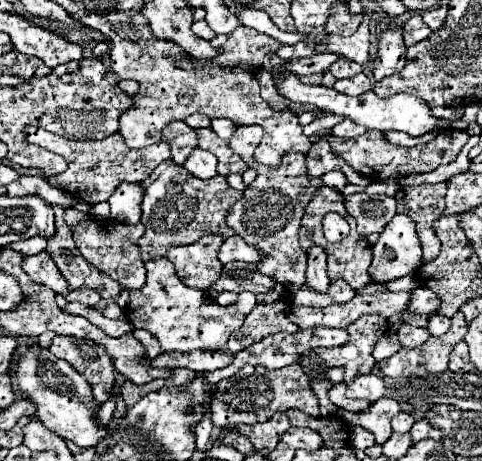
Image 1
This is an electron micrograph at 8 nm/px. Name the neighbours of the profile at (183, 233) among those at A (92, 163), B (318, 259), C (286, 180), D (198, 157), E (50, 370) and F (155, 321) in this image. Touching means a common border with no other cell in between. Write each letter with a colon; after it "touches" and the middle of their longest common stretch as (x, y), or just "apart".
A: touches (155, 168)
B: apart
C: touches (228, 214)
D: touches (195, 175)
E: apart
F: touches (155, 258)

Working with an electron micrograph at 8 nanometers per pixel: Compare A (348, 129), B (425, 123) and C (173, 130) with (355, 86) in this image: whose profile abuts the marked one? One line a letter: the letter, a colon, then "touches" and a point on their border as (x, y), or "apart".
A: apart
B: touches (349, 95)
C: apart

